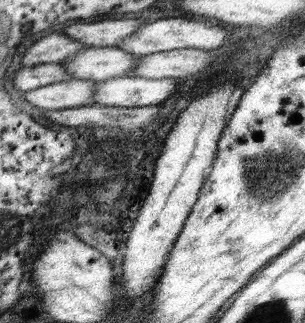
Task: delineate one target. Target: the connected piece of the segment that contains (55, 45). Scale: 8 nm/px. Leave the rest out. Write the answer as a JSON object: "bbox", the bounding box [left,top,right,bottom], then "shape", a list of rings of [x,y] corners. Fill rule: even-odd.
{"bbox":[21,33,86,66],"shape":[[[50,33],[25,50],[21,64],[22,66],[36,66],[64,63],[84,47],[86,46],[65,34]]]}

